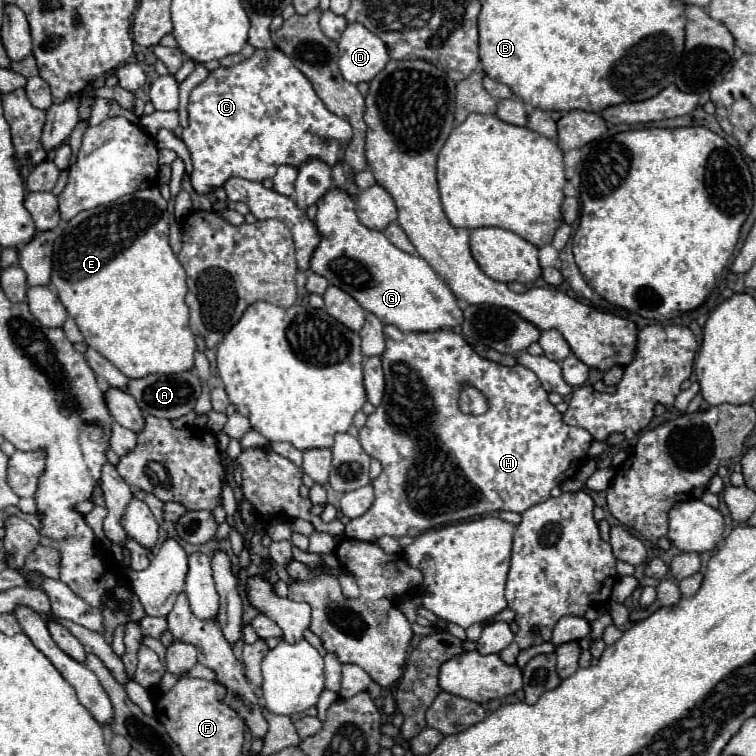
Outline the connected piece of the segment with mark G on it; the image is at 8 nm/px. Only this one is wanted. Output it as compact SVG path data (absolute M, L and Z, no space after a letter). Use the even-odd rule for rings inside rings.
M328 190L318 200L314 222L322 242L312 256L310 270L324 276L332 286L348 292L362 308L376 314L384 324L392 324L402 332L436 332L464 322L456 296L428 262L418 254L402 252L380 230L366 228L358 220L354 200L346 190Z

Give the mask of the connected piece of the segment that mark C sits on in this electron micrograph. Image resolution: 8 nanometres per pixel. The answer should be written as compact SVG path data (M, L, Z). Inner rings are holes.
M256 50L248 60L218 68L208 74L208 78L190 92L190 124L182 130L180 138L192 154L192 186L198 194L210 194L216 188L222 188L228 178L240 176L252 182L262 182L272 178L282 164L300 166L308 160L324 160L334 166L342 162L344 148L352 140L352 126L332 114L324 102L314 92L310 80L298 70L292 60L278 50Z

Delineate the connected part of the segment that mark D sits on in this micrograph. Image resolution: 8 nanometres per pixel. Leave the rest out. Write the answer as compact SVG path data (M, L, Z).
M348 24L344 36L338 40L338 48L340 48L340 72L352 84L370 82L390 60L386 44L376 34L368 32L368 28L364 28L362 24Z

